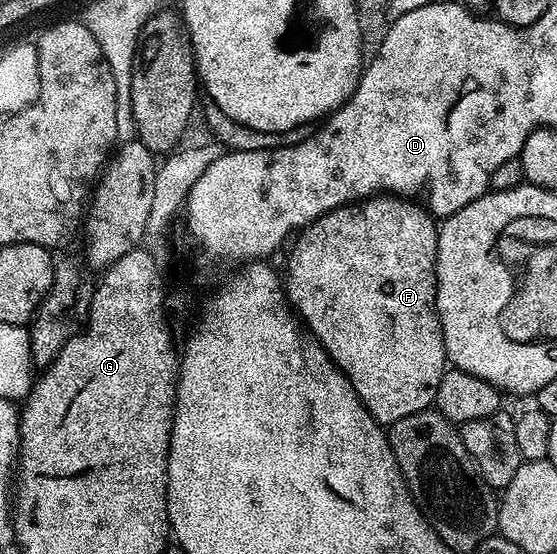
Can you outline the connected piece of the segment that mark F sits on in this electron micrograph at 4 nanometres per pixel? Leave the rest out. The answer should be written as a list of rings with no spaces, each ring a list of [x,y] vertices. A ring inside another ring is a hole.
[[[373,196],[365,198],[363,202],[353,202],[350,206],[343,206],[337,210],[332,210],[326,216],[322,216],[318,220],[314,220],[299,231],[298,237],[295,239],[296,247],[292,250],[292,259],[288,262],[288,278],[286,274],[286,293],[288,301],[292,303],[292,309],[302,319],[303,325],[308,333],[312,334],[322,344],[322,348],[334,360],[334,364],[348,375],[348,379],[352,381],[354,392],[358,392],[358,396],[362,400],[362,404],[369,412],[375,416],[376,421],[381,424],[391,424],[402,420],[402,416],[410,416],[419,410],[429,409],[436,401],[436,393],[438,392],[438,384],[442,380],[448,362],[448,353],[444,350],[444,337],[442,336],[442,328],[440,327],[440,319],[436,317],[436,235],[438,233],[437,223],[434,221],[433,215],[429,214],[423,205],[419,206],[419,201],[409,200],[399,196]]]

